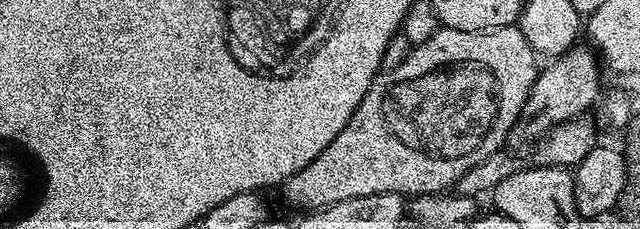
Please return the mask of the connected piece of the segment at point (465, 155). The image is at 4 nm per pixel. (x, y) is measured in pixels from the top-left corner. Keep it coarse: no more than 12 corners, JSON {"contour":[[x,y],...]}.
{"contour":[[438,27],[285,180],[316,211],[446,192],[498,152],[538,54]]}

